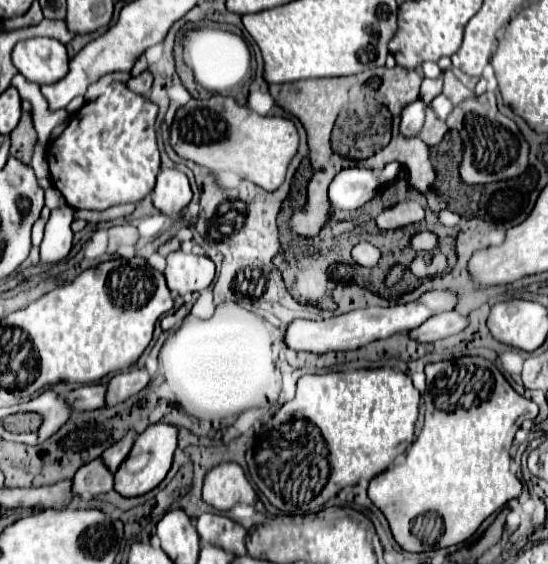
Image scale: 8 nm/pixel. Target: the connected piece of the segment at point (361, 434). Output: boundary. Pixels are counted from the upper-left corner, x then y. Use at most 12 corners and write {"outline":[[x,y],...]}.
{"outline":[[392,368],[302,376],[286,414],[318,426],[332,482],[412,444],[420,392]]}

